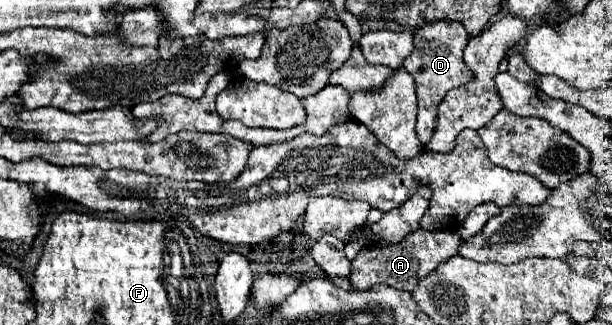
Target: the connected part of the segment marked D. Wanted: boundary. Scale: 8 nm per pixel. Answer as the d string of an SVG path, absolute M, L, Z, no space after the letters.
M436 22L426 24L414 32L414 50L404 60L404 68L416 80L416 94L418 94L418 122L416 134L426 146L434 134L436 120L438 120L438 104L444 100L446 92L458 86L464 86L474 78L472 70L464 64L462 52L468 44L468 34L460 22Z

